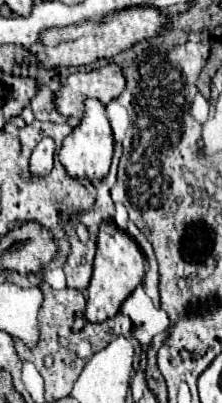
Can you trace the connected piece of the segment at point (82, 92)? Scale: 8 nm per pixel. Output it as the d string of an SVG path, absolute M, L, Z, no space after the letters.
M113 62L91 72L75 72L55 94L55 110L63 116L83 116L83 100L97 98L103 104L117 98L125 88L121 68Z

